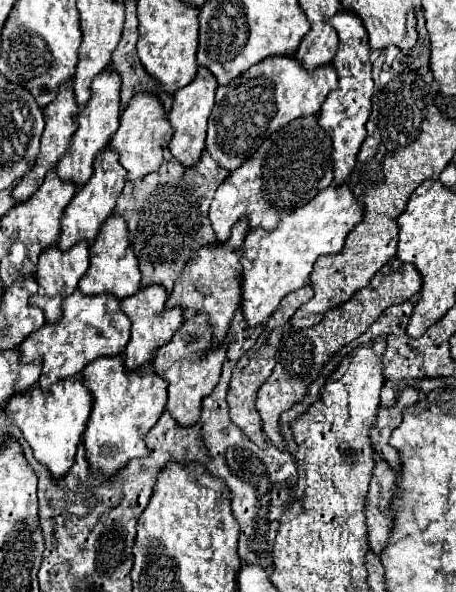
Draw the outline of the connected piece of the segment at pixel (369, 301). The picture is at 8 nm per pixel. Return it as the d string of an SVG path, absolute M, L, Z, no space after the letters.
M393 258L393 262L387 262L373 276L373 280L369 284L371 286L357 290L345 304L331 308L319 324L305 328L305 330L293 328L293 326L285 328L281 346L277 350L277 366L257 392L257 412L259 412L261 422L263 422L263 432L277 448L285 450L283 436L279 434L279 428L277 428L281 412L289 410L293 404L297 404L307 394L307 386L317 378L323 364L335 352L339 352L345 344L359 338L379 318L379 314L387 306L407 302L409 298L413 298L421 290L421 274L413 264L399 262L397 258Z

